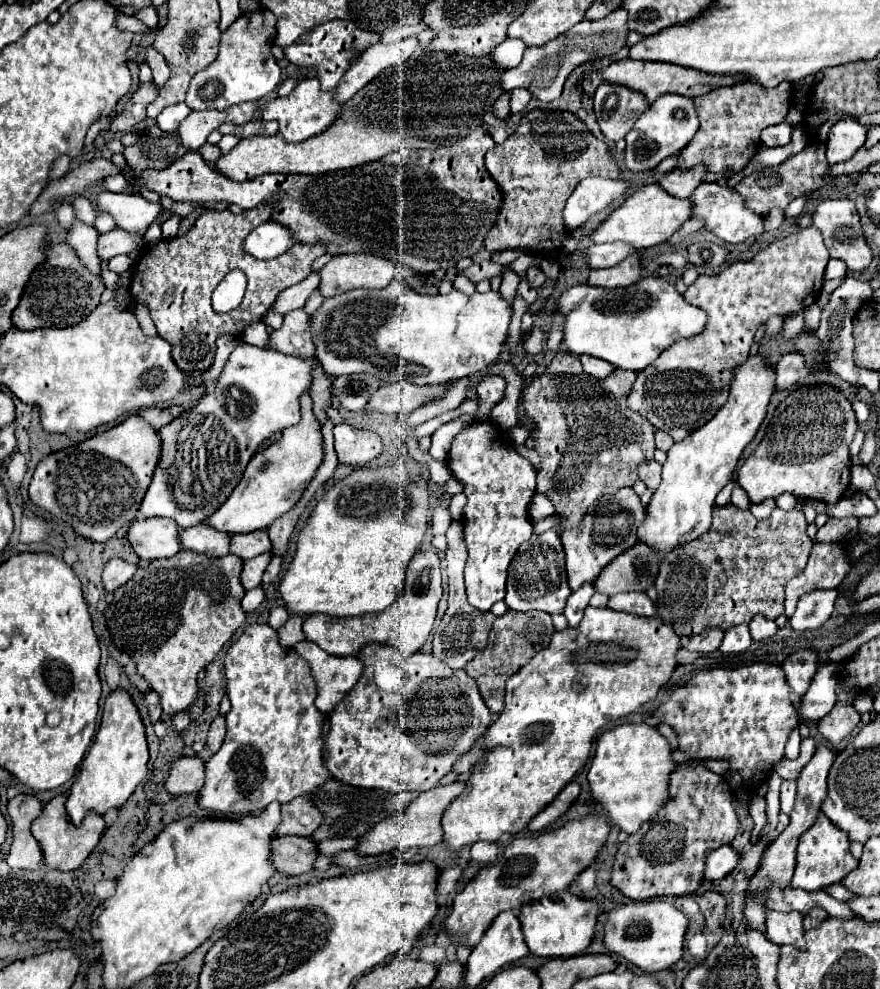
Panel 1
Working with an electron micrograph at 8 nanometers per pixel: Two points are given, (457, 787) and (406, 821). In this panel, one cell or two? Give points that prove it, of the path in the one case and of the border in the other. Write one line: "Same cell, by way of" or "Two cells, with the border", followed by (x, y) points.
Same cell, by way of (428, 804)

